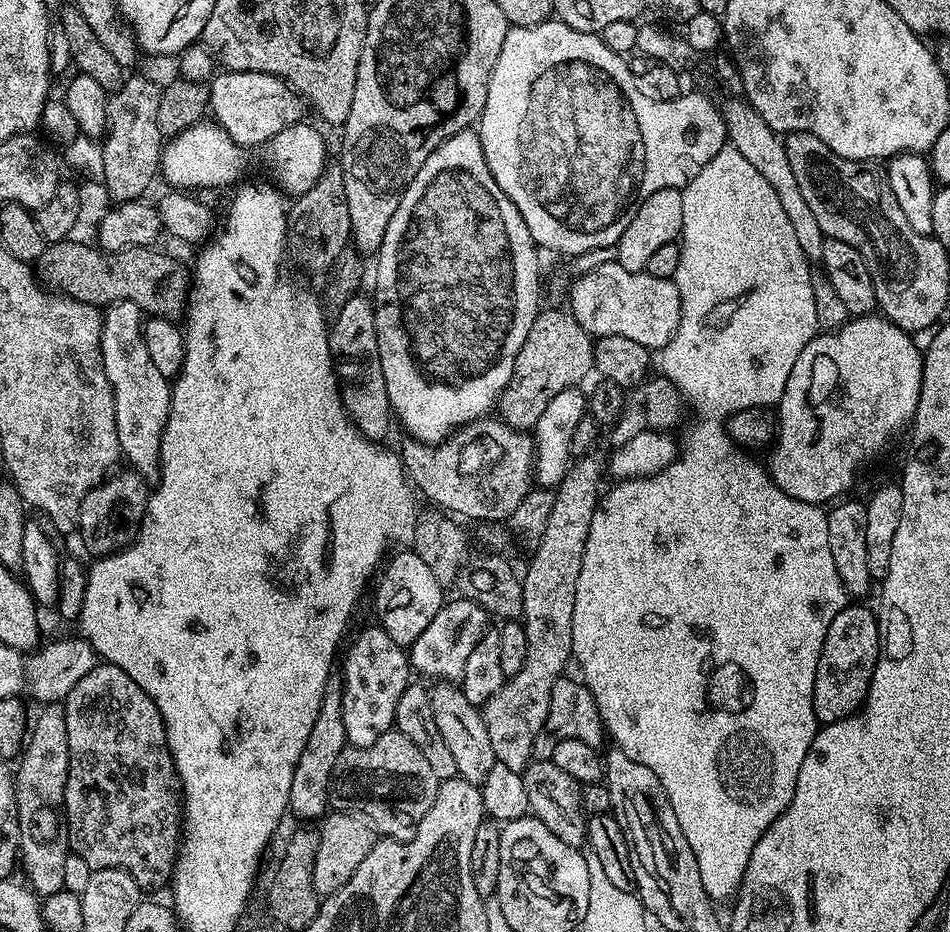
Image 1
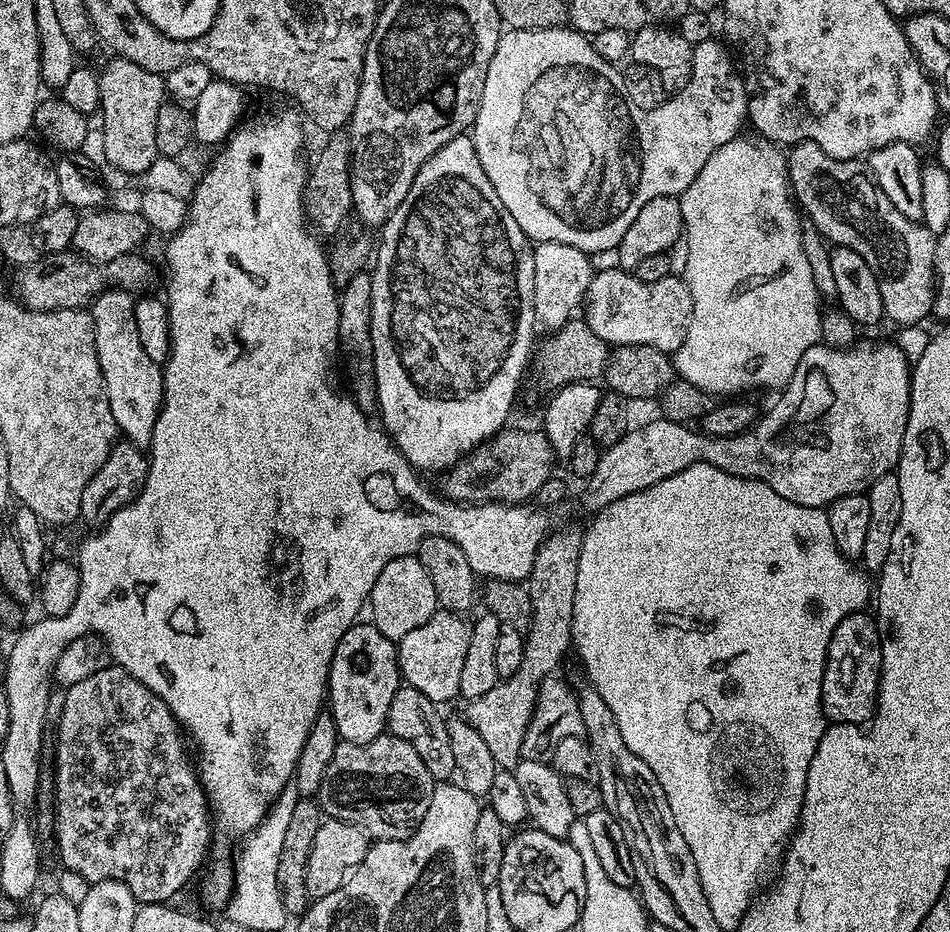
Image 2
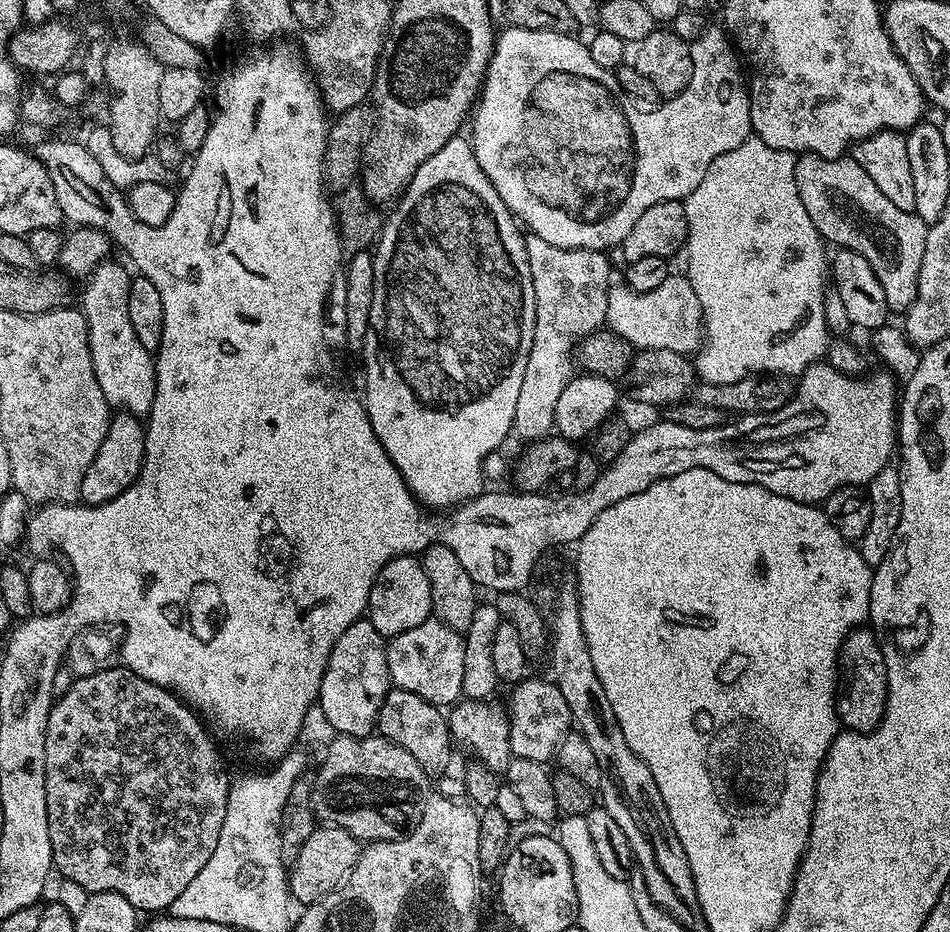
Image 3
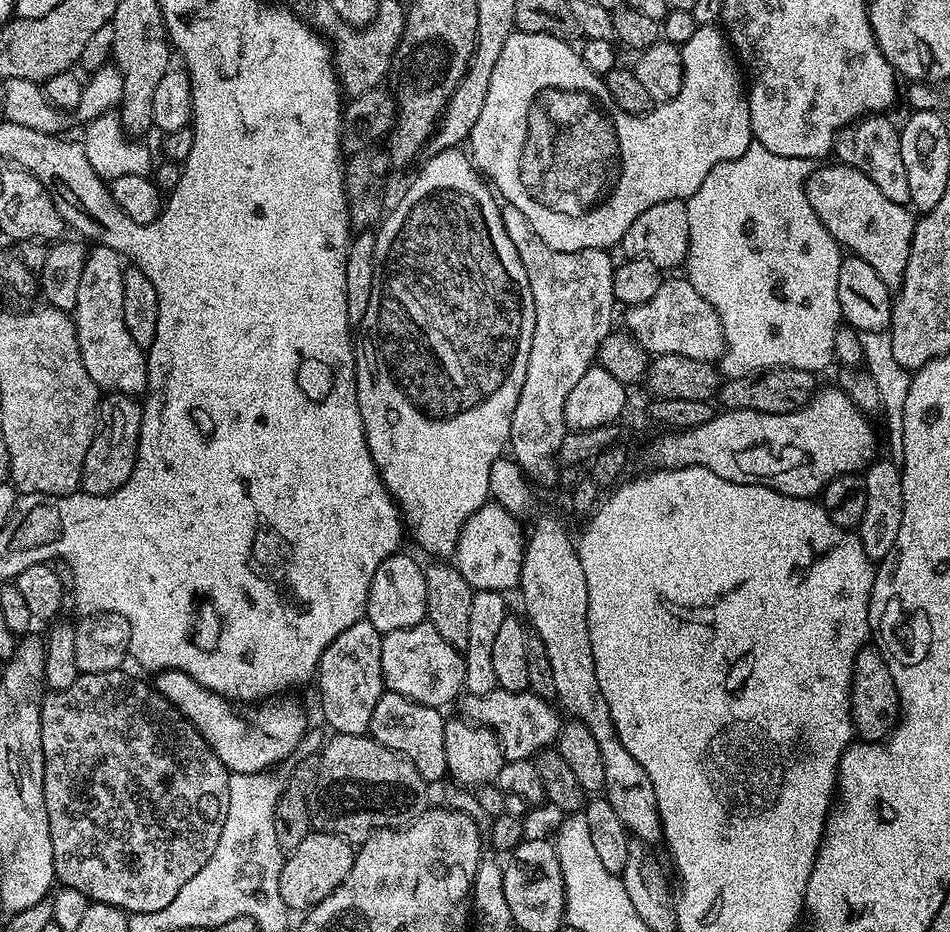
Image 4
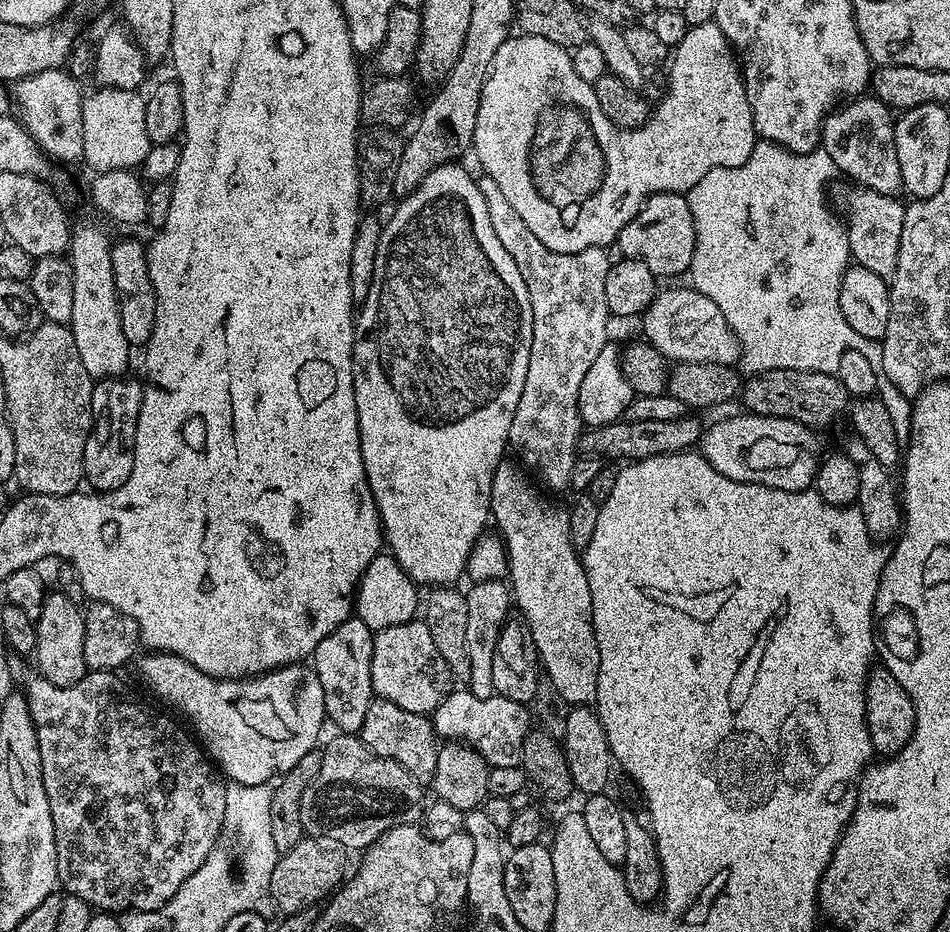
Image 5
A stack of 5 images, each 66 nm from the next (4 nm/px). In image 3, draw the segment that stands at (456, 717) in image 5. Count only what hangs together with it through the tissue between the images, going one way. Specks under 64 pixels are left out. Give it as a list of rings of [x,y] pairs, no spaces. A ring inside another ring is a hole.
[[[525,678],[511,689],[512,701],[506,704],[510,726],[510,750],[515,758],[530,758],[544,764],[556,755],[558,742],[573,727],[570,706],[562,698],[562,690],[551,679],[532,680]]]

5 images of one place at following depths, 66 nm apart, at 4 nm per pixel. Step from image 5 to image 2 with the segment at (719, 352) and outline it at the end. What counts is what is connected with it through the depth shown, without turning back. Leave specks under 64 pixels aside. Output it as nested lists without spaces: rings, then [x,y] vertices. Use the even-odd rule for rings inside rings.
[[[611,268],[605,272],[593,275],[586,297],[586,323],[598,338],[605,340],[610,346],[621,344],[641,344],[654,346],[658,350],[675,354],[678,346],[686,338],[686,330],[692,321],[692,299],[687,284],[679,275],[673,274],[662,278],[662,282],[642,282],[635,274],[629,274],[625,269]]]

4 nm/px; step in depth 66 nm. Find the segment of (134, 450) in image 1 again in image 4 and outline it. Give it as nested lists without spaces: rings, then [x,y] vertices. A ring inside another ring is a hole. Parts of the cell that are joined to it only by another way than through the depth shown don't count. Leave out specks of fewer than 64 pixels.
[[[96,244],[87,253],[85,269],[78,284],[74,319],[86,374],[94,378],[101,390],[139,397],[148,387],[148,358],[145,349],[135,344],[123,322],[123,276],[126,268],[120,263],[120,253],[110,250],[105,244]]]

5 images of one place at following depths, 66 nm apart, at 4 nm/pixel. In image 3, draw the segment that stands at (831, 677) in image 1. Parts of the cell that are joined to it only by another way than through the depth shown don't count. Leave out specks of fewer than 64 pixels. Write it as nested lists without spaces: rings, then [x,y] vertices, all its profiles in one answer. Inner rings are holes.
[[[861,626],[854,629],[840,648],[838,661],[838,691],[834,697],[836,715],[850,732],[873,732],[880,725],[886,710],[888,679],[880,641],[873,629]]]

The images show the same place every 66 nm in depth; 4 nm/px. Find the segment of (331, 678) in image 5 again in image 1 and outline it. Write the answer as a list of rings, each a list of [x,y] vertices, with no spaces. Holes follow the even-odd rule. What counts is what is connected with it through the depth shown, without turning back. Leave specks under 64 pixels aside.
[[[379,626],[364,628],[344,656],[344,693],[342,722],[346,722],[346,738],[354,748],[374,746],[382,734],[393,731],[398,710],[398,698],[410,682],[410,656],[386,630]]]

